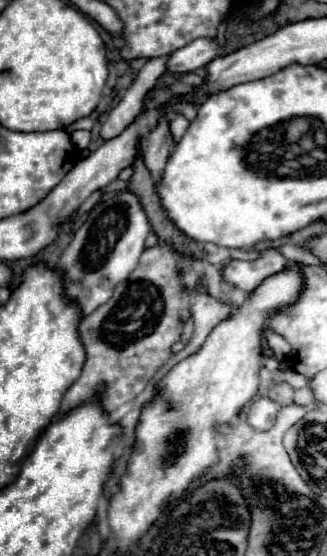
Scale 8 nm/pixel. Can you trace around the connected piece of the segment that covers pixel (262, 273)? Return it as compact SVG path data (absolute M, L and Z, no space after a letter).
M264 249L260 251L260 257L254 261L230 261L222 269L222 283L234 289L240 289L244 293L254 293L254 289L268 279L270 275L276 275L288 267L294 267L292 261L288 261L280 249Z

